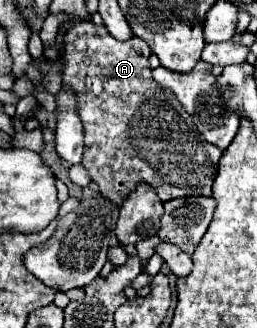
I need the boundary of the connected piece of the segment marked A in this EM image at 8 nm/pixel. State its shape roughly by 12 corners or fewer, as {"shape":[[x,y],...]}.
{"shape":[[73,25],[85,169],[121,205],[211,195],[223,151],[155,83],[149,45]]}

